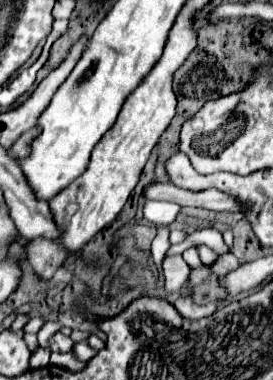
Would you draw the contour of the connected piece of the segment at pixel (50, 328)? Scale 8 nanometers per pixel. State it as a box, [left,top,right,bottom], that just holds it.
[37,323,61,347]

